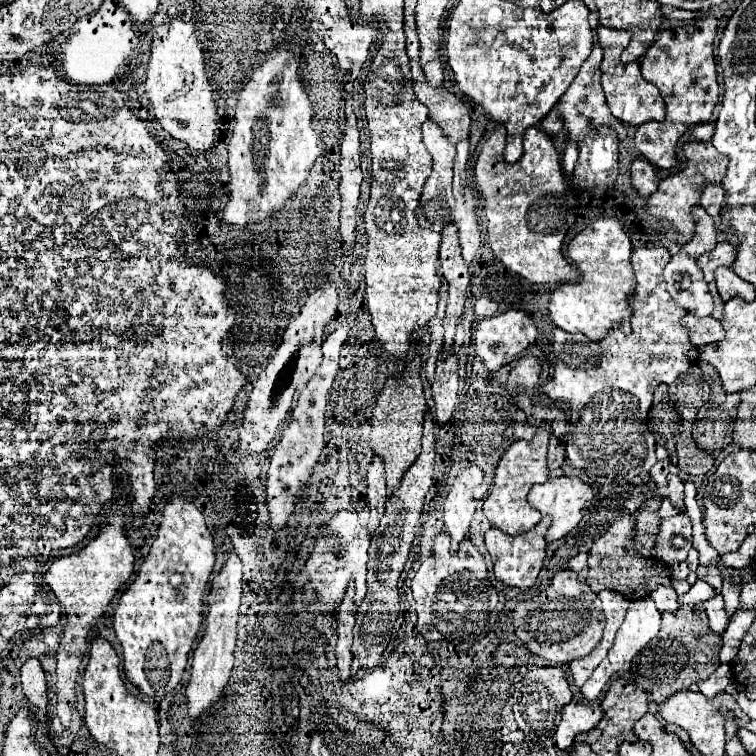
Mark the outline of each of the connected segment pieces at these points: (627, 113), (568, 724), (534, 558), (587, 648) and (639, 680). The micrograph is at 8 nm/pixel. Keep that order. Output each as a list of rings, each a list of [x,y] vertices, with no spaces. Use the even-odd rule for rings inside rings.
[[[599,26],[597,34],[599,34],[599,44],[605,52],[603,64],[601,64],[601,74],[603,74],[601,76],[601,86],[603,86],[603,92],[605,92],[607,106],[611,110],[611,114],[617,120],[621,120],[629,126],[641,126],[641,124],[651,122],[651,120],[661,122],[665,118],[665,102],[663,102],[661,92],[641,76],[641,70],[639,70],[637,62],[623,64],[619,60],[621,52],[627,48],[627,44],[631,40],[631,34],[627,30],[611,30],[611,28],[605,28],[605,26]]]
[[[571,702],[563,708],[561,724],[555,730],[555,743],[559,750],[567,750],[575,736],[581,732],[593,730],[603,718],[601,706],[589,706],[581,702]]]
[[[543,518],[533,530],[519,534],[519,536],[505,534],[499,528],[489,528],[485,532],[485,546],[493,560],[493,572],[501,582],[517,586],[517,588],[531,588],[535,584],[539,570],[543,566],[543,560],[545,560],[545,548],[547,548],[545,532],[549,524],[551,524],[551,518]]]
[[[561,570],[555,574],[547,590],[517,606],[515,632],[537,656],[555,664],[567,664],[575,658],[587,656],[595,648],[595,644],[599,644],[605,620],[599,608],[601,600],[597,598],[597,594],[585,582],[579,582],[575,572]]]
[[[703,602],[683,604],[673,614],[663,614],[663,626],[659,636],[647,644],[633,660],[629,674],[625,678],[639,688],[643,688],[653,702],[661,704],[675,692],[689,690],[691,684],[701,682],[713,674],[719,662],[721,636],[711,632],[707,614],[703,612]]]

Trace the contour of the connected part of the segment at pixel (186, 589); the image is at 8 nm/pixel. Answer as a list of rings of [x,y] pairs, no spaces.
[[[183,498],[167,502],[163,522],[135,582],[123,592],[113,626],[123,646],[123,666],[129,682],[153,700],[163,700],[179,686],[189,652],[199,636],[205,614],[205,590],[215,564],[213,538],[195,504]]]

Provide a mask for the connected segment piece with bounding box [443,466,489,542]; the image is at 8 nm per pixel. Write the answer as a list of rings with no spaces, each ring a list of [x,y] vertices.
[[[469,466],[461,470],[445,498],[445,532],[461,542],[467,536],[477,502],[487,494],[489,482],[481,468]]]

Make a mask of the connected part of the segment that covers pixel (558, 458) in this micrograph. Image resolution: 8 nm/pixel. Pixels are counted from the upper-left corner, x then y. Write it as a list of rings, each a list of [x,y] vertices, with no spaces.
[[[551,436],[551,444],[549,444],[549,456],[547,456],[547,466],[549,470],[555,470],[559,466],[563,466],[565,460],[565,446],[559,438]]]

